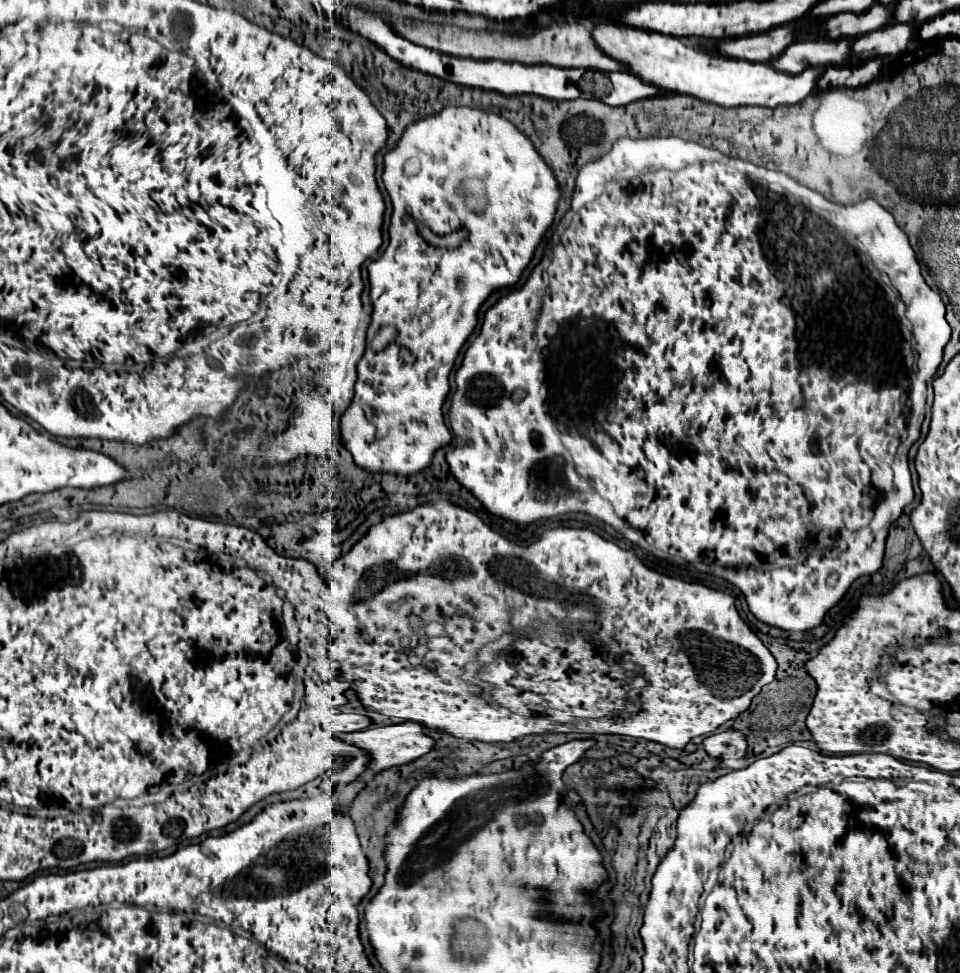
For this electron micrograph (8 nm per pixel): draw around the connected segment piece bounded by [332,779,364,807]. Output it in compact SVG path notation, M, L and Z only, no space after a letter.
M358 779L358 781L354 781L354 783L348 783L348 785L340 785L340 787L336 787L336 791L332 793L332 797L334 797L334 801L336 801L338 805L350 807L352 801L354 801L354 797L358 795L358 791L360 791L362 787L364 787L364 781Z

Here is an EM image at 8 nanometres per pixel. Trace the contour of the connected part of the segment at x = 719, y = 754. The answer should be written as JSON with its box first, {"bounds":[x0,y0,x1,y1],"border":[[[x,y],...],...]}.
{"bounds":[702,729,748,761],"border":[[[730,729],[730,731],[706,737],[702,747],[704,747],[704,751],[710,757],[726,761],[726,759],[740,759],[740,757],[744,757],[748,745],[746,745],[746,739],[738,731]]]}

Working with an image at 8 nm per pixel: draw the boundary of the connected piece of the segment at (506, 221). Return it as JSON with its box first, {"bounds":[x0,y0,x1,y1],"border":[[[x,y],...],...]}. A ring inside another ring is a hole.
{"bounds":[340,107,560,475],"border":[[[444,107],[440,113],[436,115],[428,115],[412,125],[408,125],[400,137],[400,141],[396,143],[396,149],[388,151],[384,155],[384,173],[382,173],[382,181],[384,187],[390,195],[392,201],[392,221],[390,221],[390,243],[386,247],[386,251],[368,265],[368,275],[370,275],[370,299],[372,299],[372,323],[370,325],[378,325],[380,321],[396,321],[396,329],[398,329],[398,339],[404,339],[404,357],[384,357],[382,351],[374,353],[372,349],[366,351],[366,355],[360,359],[357,365],[358,378],[356,381],[356,395],[352,399],[352,405],[344,411],[344,415],[340,417],[340,433],[342,433],[342,443],[344,447],[352,453],[354,463],[366,471],[384,471],[384,473],[398,473],[398,475],[412,475],[418,473],[426,467],[430,467],[434,453],[440,447],[446,447],[452,441],[452,433],[448,431],[446,423],[444,423],[444,413],[442,413],[442,405],[450,393],[450,383],[448,383],[448,375],[454,367],[454,361],[458,357],[460,347],[466,343],[466,339],[470,337],[470,333],[476,327],[476,317],[478,317],[478,309],[482,307],[482,303],[498,289],[504,287],[514,287],[520,277],[522,271],[528,267],[528,263],[532,261],[532,255],[538,247],[538,243],[542,241],[542,237],[546,235],[546,231],[550,229],[552,221],[554,221],[554,213],[560,201],[560,183],[554,175],[554,171],[550,171],[550,167],[544,163],[544,159],[538,155],[538,151],[534,149],[532,141],[518,131],[508,119],[504,119],[502,115],[490,113],[490,111],[482,111],[482,109],[472,109],[472,107]],[[410,157],[418,157],[420,161],[420,171],[412,177],[408,177],[404,173],[404,163]],[[466,177],[478,177],[482,179],[484,187],[486,187],[486,195],[488,195],[488,205],[482,211],[470,211],[464,203],[464,197],[460,193],[460,183]],[[452,233],[452,241],[436,241],[436,237],[444,237]]]}

